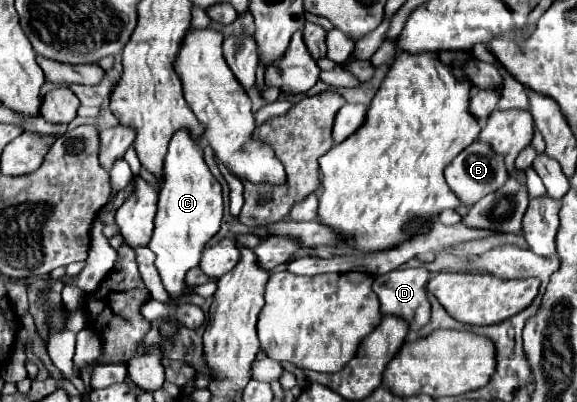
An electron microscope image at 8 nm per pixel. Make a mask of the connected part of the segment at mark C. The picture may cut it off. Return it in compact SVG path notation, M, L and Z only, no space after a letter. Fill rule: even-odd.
M181 129L169 143L169 153L165 157L165 181L159 191L155 215L155 229L147 245L155 253L155 267L171 299L181 299L185 295L185 275L189 269L199 265L205 245L219 231L221 217L221 185L205 165L203 149L199 147L199 143L195 143L189 133Z

